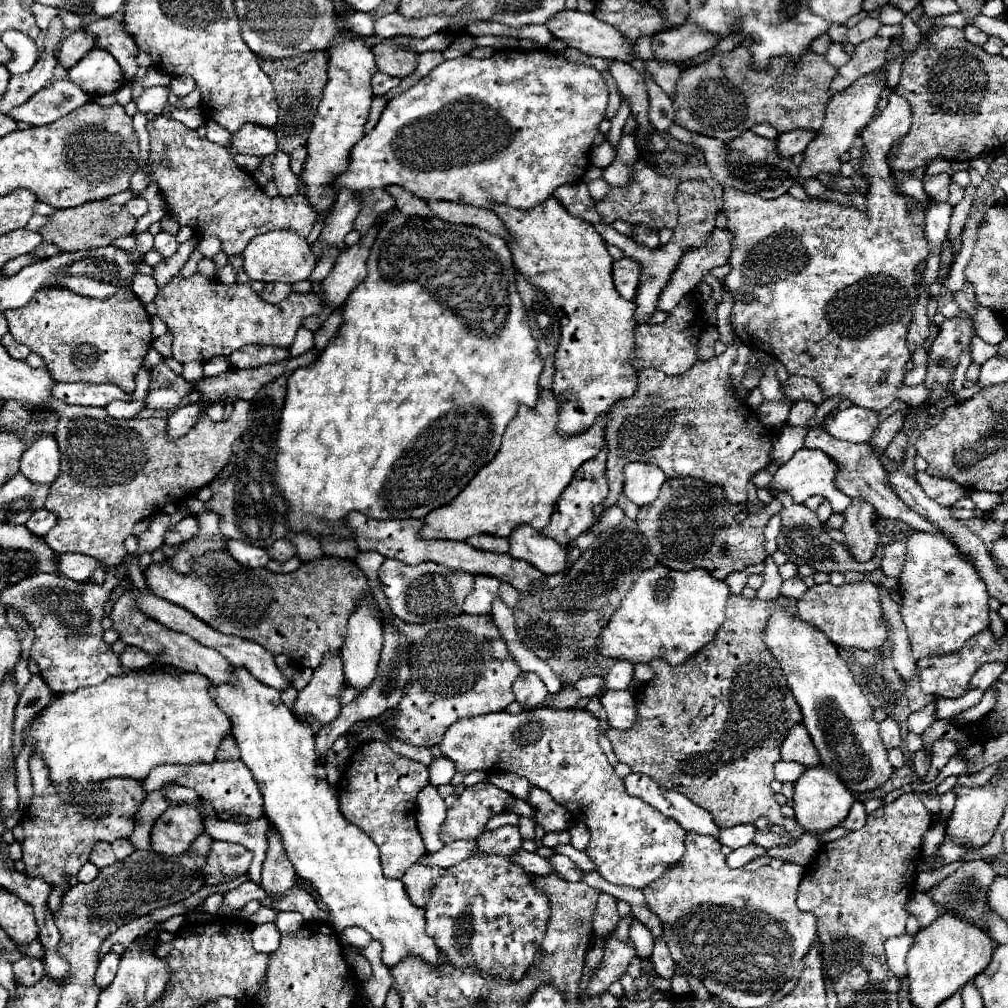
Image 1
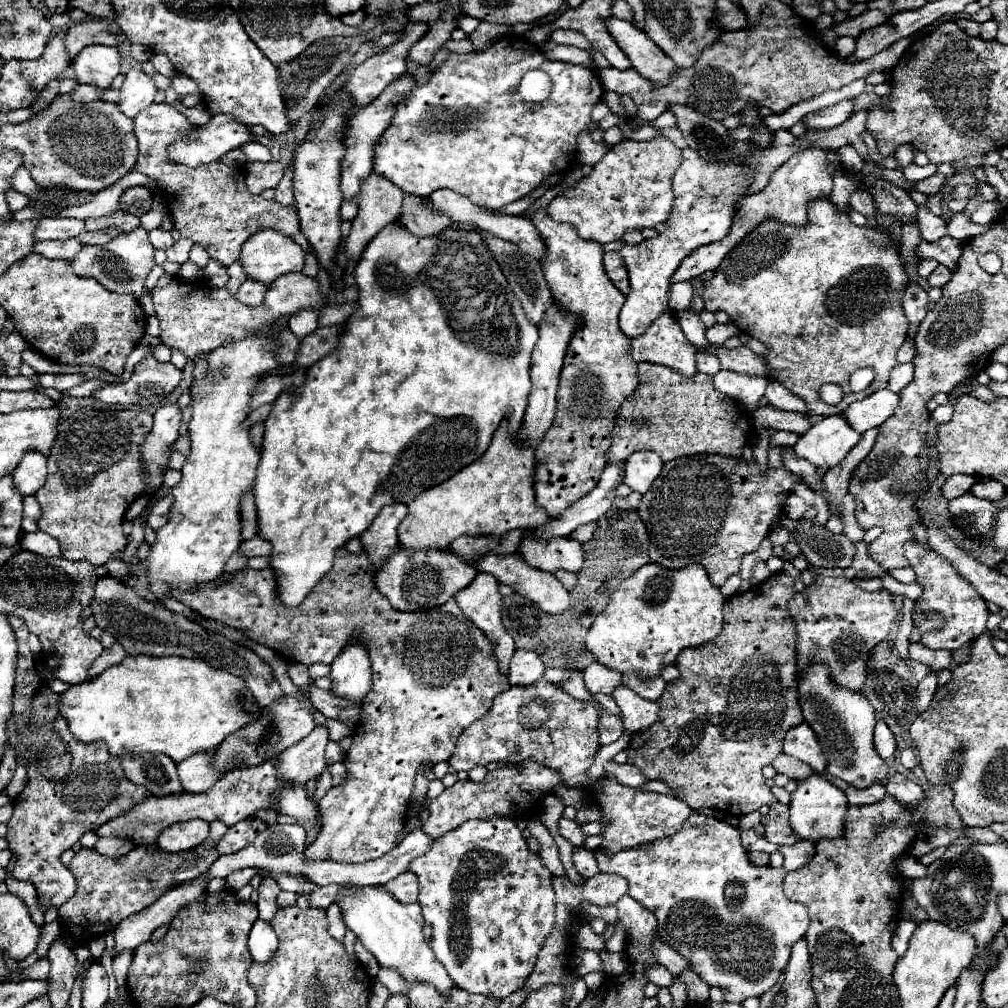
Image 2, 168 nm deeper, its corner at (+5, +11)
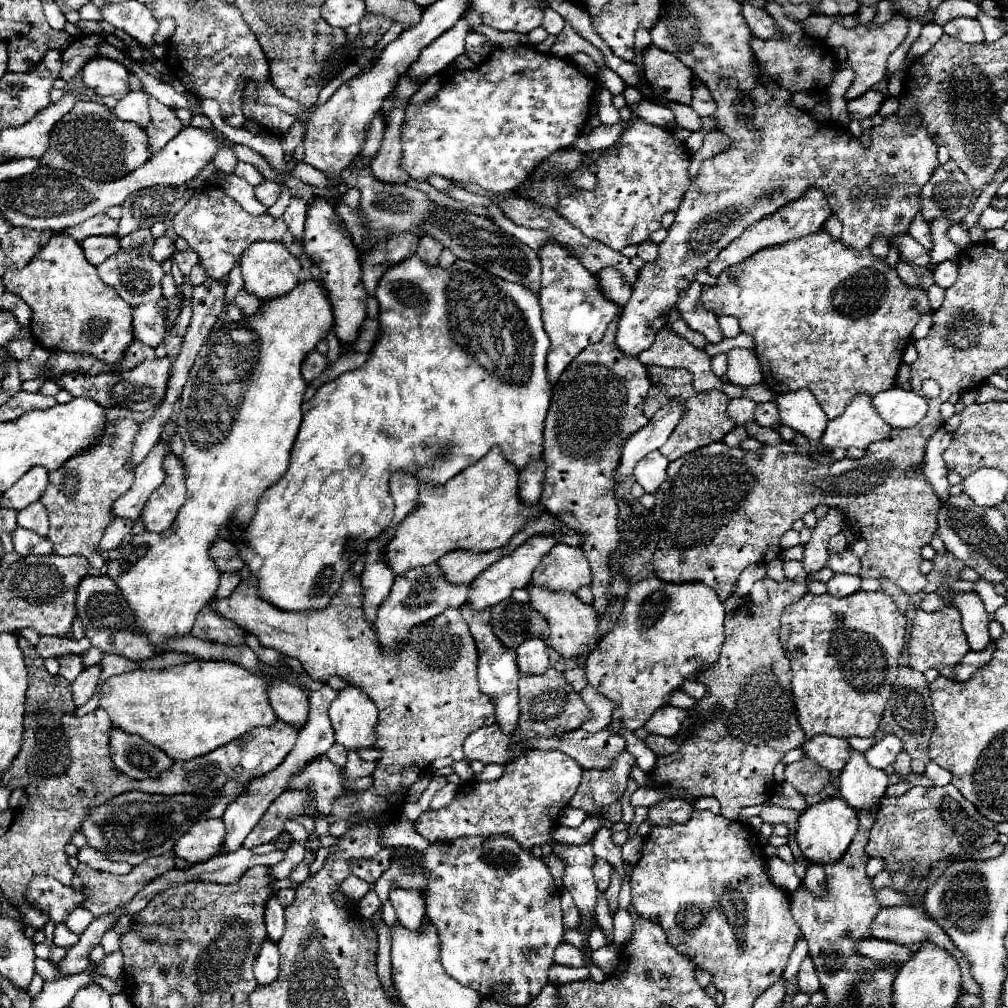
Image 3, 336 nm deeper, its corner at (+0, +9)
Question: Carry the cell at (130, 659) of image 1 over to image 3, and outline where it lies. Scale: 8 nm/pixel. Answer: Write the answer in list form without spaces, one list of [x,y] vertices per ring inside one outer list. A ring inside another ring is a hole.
[[[92,665],[92,667],[84,669],[84,671],[76,677],[76,681],[72,683],[72,695],[74,695],[74,705],[76,705],[76,707],[84,705],[84,703],[92,697],[92,691],[94,691],[94,687],[96,687],[96,683],[98,683],[100,671],[102,671],[100,665]]]

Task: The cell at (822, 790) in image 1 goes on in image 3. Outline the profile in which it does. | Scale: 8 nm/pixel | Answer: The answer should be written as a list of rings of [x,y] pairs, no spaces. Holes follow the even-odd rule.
[[[832,797],[832,799],[822,801],[820,805],[810,805],[806,811],[800,813],[796,839],[798,839],[802,855],[810,863],[828,865],[828,863],[838,863],[842,859],[856,831],[858,831],[858,817],[854,809],[850,809],[840,797]]]

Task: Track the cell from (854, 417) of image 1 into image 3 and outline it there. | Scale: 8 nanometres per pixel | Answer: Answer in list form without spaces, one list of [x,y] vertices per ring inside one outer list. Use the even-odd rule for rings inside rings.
[[[898,385],[874,395],[874,407],[882,415],[882,419],[890,421],[890,425],[894,427],[916,425],[928,411],[924,397],[912,391],[904,391]]]

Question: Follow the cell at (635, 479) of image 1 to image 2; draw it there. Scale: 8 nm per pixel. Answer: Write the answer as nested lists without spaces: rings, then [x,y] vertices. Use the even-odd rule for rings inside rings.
[[[637,451],[629,455],[625,461],[625,471],[623,471],[623,483],[627,483],[633,491],[645,493],[647,487],[659,477],[663,469],[661,457],[653,451]]]

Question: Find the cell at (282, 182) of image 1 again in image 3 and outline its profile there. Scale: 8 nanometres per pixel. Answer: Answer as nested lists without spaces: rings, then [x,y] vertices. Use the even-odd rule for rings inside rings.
[[[292,199],[284,217],[282,217],[290,229],[290,233],[294,235],[296,243],[302,243],[302,235],[304,235],[304,221],[306,221],[306,203],[302,199]]]

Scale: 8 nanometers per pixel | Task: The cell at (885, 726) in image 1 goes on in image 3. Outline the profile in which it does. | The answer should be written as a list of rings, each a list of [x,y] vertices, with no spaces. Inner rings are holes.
[[[886,735],[880,741],[876,741],[864,755],[866,755],[866,761],[872,767],[876,767],[876,769],[888,769],[894,763],[896,753],[900,753],[900,749],[902,749],[902,743],[898,741],[898,737]]]

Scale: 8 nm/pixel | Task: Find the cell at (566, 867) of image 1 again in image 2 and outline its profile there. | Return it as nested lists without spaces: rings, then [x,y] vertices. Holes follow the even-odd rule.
[[[575,847],[573,849],[573,865],[577,867],[577,873],[581,877],[585,877],[585,879],[599,873],[599,867],[597,867],[597,861],[595,861],[593,853],[583,849],[583,847]]]

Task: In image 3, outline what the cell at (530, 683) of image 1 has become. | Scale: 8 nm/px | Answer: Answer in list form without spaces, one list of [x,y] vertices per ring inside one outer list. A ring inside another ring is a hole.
[[[528,639],[516,647],[518,667],[526,675],[544,673],[548,669],[548,647],[542,639]]]

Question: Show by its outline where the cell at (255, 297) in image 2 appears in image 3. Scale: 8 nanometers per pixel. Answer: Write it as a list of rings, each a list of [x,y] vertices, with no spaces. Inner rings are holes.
[[[240,289],[238,295],[234,297],[234,303],[240,307],[240,311],[248,317],[248,315],[254,315],[254,311],[258,311],[258,307],[262,305],[260,299],[254,299],[252,293],[246,293],[246,289]]]

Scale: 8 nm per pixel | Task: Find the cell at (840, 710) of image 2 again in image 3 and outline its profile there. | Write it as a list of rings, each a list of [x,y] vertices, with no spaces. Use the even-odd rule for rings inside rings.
[[[850,749],[850,761],[842,769],[838,777],[840,797],[856,811],[876,809],[880,797],[888,787],[888,773],[882,769],[874,769],[864,759],[864,753]]]

